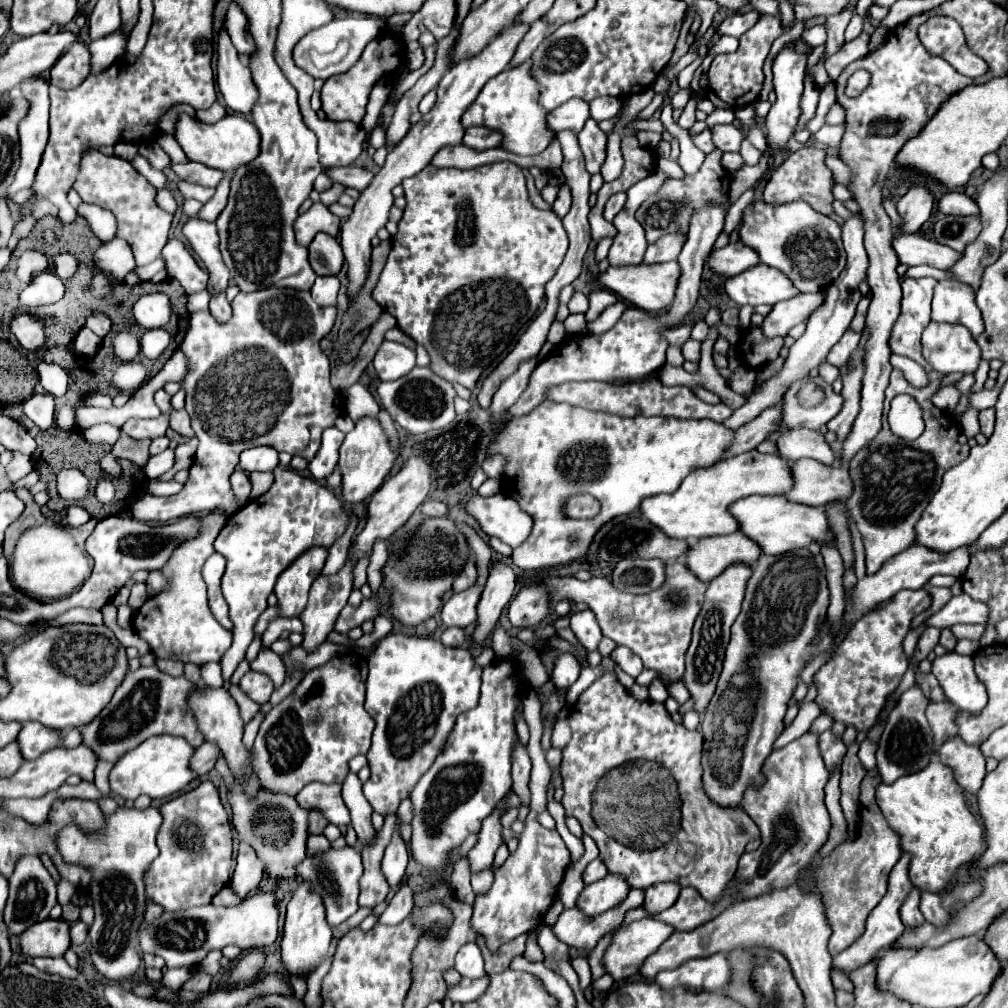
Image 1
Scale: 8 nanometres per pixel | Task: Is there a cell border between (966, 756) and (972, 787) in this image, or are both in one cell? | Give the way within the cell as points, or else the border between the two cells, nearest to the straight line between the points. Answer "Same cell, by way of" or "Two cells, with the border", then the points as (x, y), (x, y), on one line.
Same cell, by way of (974, 776)

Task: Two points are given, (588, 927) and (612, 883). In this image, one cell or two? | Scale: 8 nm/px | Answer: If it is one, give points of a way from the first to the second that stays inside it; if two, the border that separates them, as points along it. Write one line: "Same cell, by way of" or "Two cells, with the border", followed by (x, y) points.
Two cells, with the border (576, 907), (586, 916), (599, 916), (619, 906), (627, 898), (631, 888)

